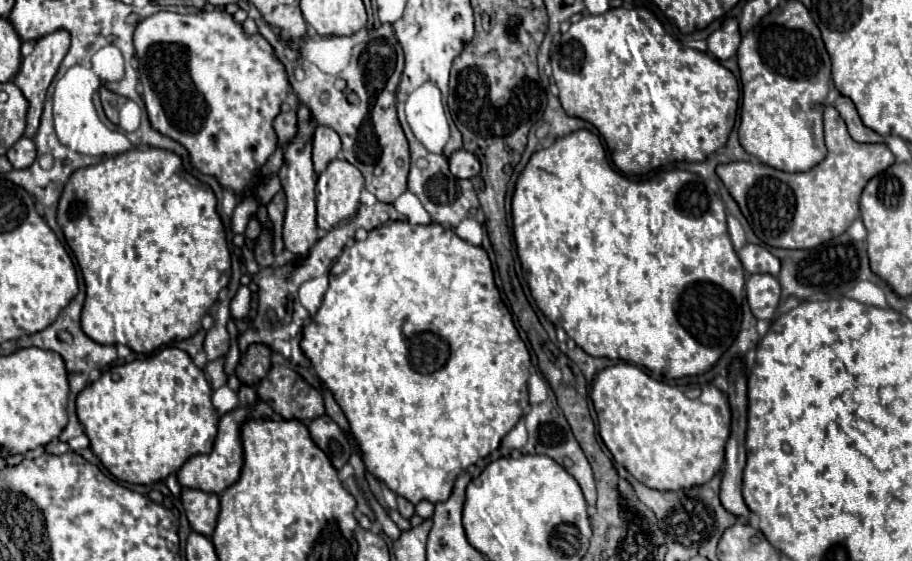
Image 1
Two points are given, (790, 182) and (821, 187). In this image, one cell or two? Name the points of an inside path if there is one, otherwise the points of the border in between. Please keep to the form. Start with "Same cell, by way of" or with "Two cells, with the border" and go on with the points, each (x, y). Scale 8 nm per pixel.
Same cell, by way of (806, 190)

